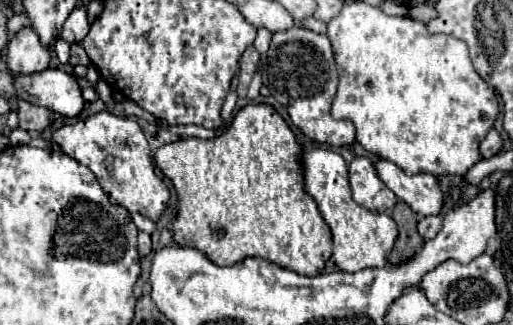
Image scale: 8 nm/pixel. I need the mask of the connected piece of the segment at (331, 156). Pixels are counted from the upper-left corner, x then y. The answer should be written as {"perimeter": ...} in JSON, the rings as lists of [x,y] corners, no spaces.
{"perimeter":[[[313,148],[303,150],[301,154],[305,192],[317,202],[319,212],[333,236],[333,254],[331,260],[343,272],[359,272],[363,268],[379,268],[387,264],[387,254],[397,238],[395,220],[387,214],[371,212],[365,206],[359,206],[351,198],[351,188],[347,180],[347,164],[341,154],[333,150]]]}

